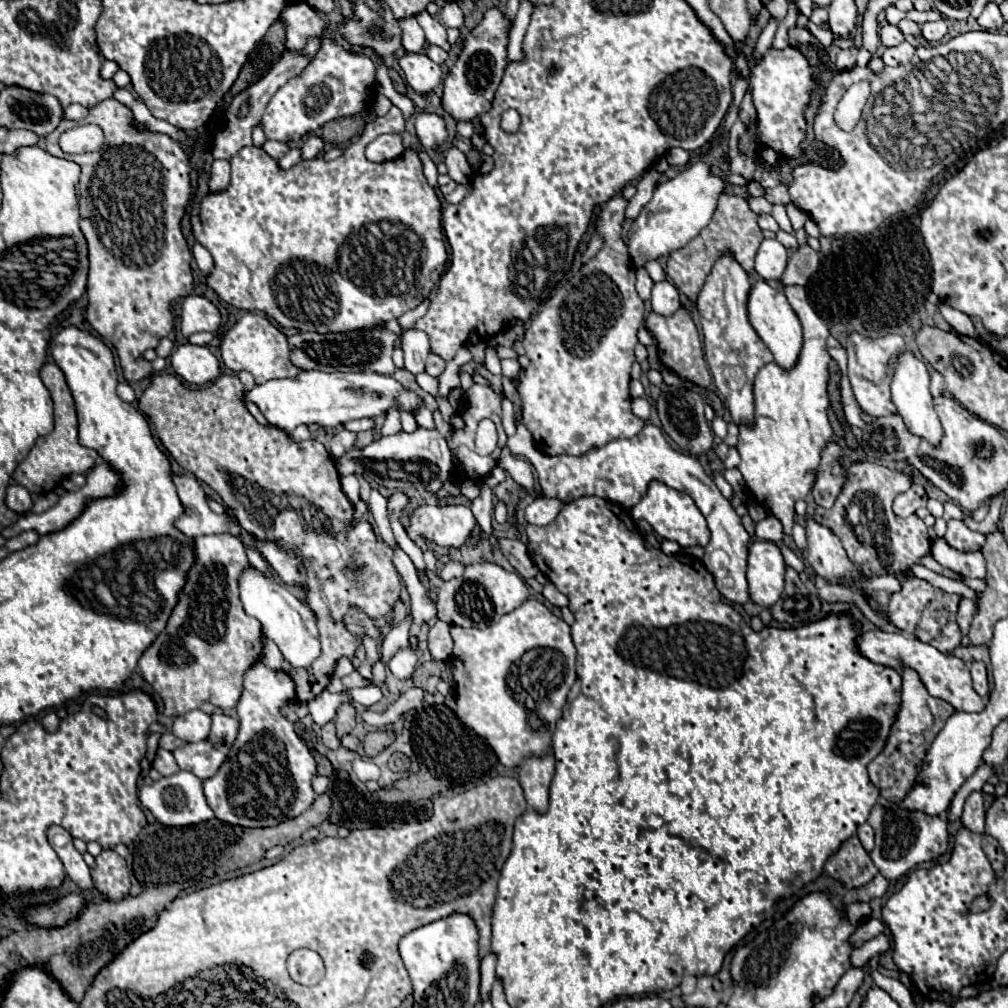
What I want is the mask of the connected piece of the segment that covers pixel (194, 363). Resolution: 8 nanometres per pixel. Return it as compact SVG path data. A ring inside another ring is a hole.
M182 343L180 347L176 347L170 363L178 377L194 385L216 381L220 375L220 363L216 355L208 347L192 343Z

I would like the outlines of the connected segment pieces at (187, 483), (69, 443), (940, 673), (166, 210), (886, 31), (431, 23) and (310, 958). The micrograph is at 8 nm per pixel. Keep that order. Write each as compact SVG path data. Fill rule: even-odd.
M172 475L172 481L184 505L184 513L174 523L178 531L182 531L186 537L222 533L222 529L230 529L236 537L240 535L240 527L232 523L228 515L216 515L210 511L206 495L202 493L202 485L198 483L196 477Z
M46 363L40 369L40 377L42 377L42 383L46 385L46 389L52 395L52 401L54 401L54 423L56 425L54 425L54 431L50 435L38 439L34 443L34 447L28 453L28 457L18 465L18 469L12 475L12 479L18 485L24 485L26 489L30 489L30 493L52 491L52 487L58 485L60 479L64 479L64 477L68 477L72 473L86 473L86 471L90 471L96 465L96 459L98 459L96 451L86 449L86 447L82 447L78 443L76 407L74 407L72 393L70 393L70 389L66 385L66 379L64 379L64 373L60 371L60 367L54 365L54 363Z
M872 629L872 631L864 631L856 637L856 649L860 651L860 655L864 655L866 659L870 659L872 663L878 665L886 665L886 667L894 667L900 669L902 665L912 667L914 671L918 671L922 683L926 685L928 693L932 697L944 699L946 703L950 703L956 711L966 711L966 713L980 713L986 707L986 699L982 699L974 687L972 687L972 679L970 679L970 671L964 665L964 661L960 661L958 657L952 655L944 655L938 649L934 649L928 643L918 641L914 635L910 633L886 633L880 629Z
M104 99L88 109L82 121L62 121L54 133L46 137L46 149L54 157L74 161L82 167L80 177L80 229L88 241L88 323L100 333L102 339L110 341L118 353L120 365L124 369L126 381L134 383L152 373L150 363L142 357L146 349L156 349L158 341L172 333L174 317L170 313L170 303L176 297L190 295L194 287L194 277L190 269L192 253L182 235L180 221L184 217L186 205L190 201L190 161L178 141L168 135L150 133L134 127L132 111L114 101ZM94 123L104 131L104 145L96 153L86 155L66 155L58 149L58 135L64 129Z
M884 25L880 29L880 39L882 39L884 47L894 47L894 45L900 45L904 41L904 35L896 25Z
M428 11L418 13L416 19L418 19L420 27L424 29L428 43L432 43L432 45L444 45L446 43L446 27L440 21L436 21Z
M298 949L288 957L288 972L296 983L312 986L322 980L325 967L322 967L322 959L318 957L318 953L310 949Z

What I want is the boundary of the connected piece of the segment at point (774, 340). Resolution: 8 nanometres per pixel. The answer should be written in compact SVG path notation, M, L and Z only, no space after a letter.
M756 281L752 285L750 297L748 297L748 317L750 317L752 327L756 329L756 333L764 341L764 345L772 351L774 361L784 371L790 371L798 363L798 359L800 359L804 335L802 335L802 325L798 321L798 315L790 307L786 295L782 291L778 291L778 289L774 289L774 287L770 287L764 281Z

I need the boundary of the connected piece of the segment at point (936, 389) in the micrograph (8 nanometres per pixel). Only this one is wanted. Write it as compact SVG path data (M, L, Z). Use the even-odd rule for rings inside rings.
M930 371L930 377L932 377L932 381L930 381L930 391L932 391L932 395L942 395L942 393L946 393L946 387L944 387L944 377L938 373L938 371Z

